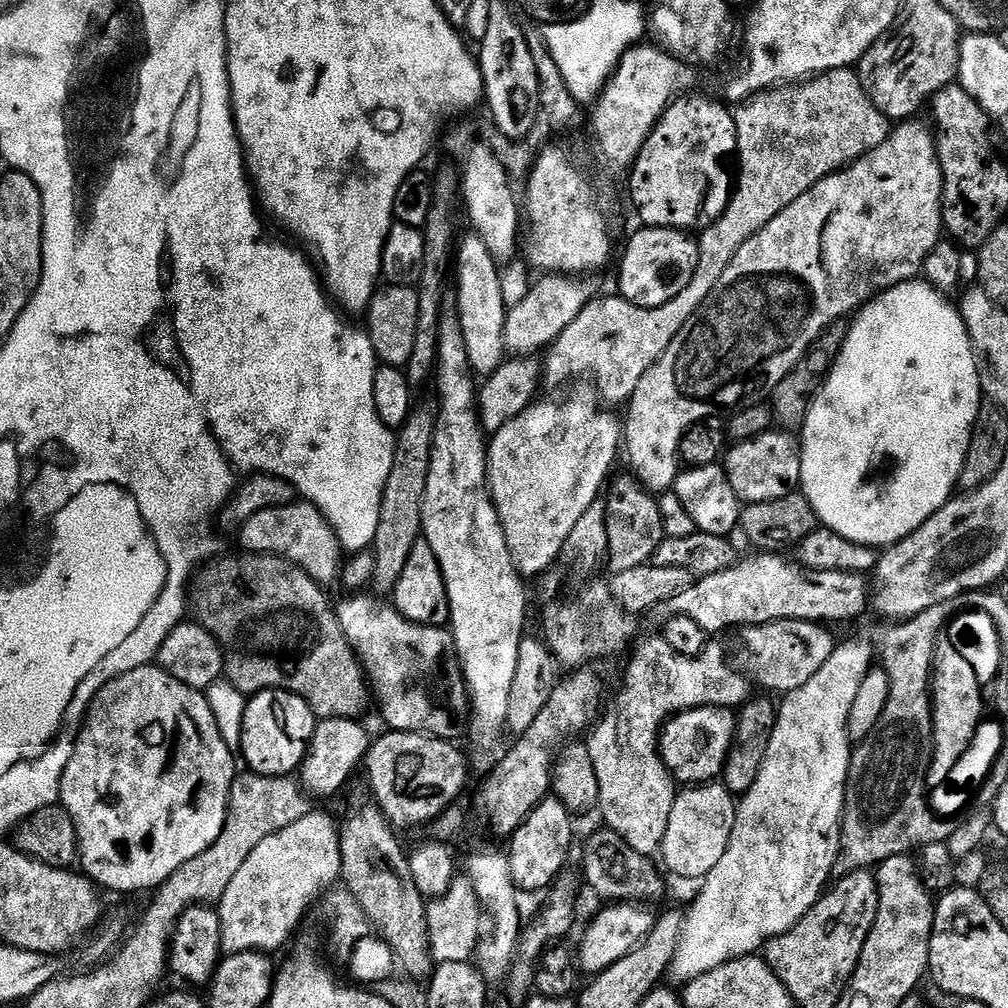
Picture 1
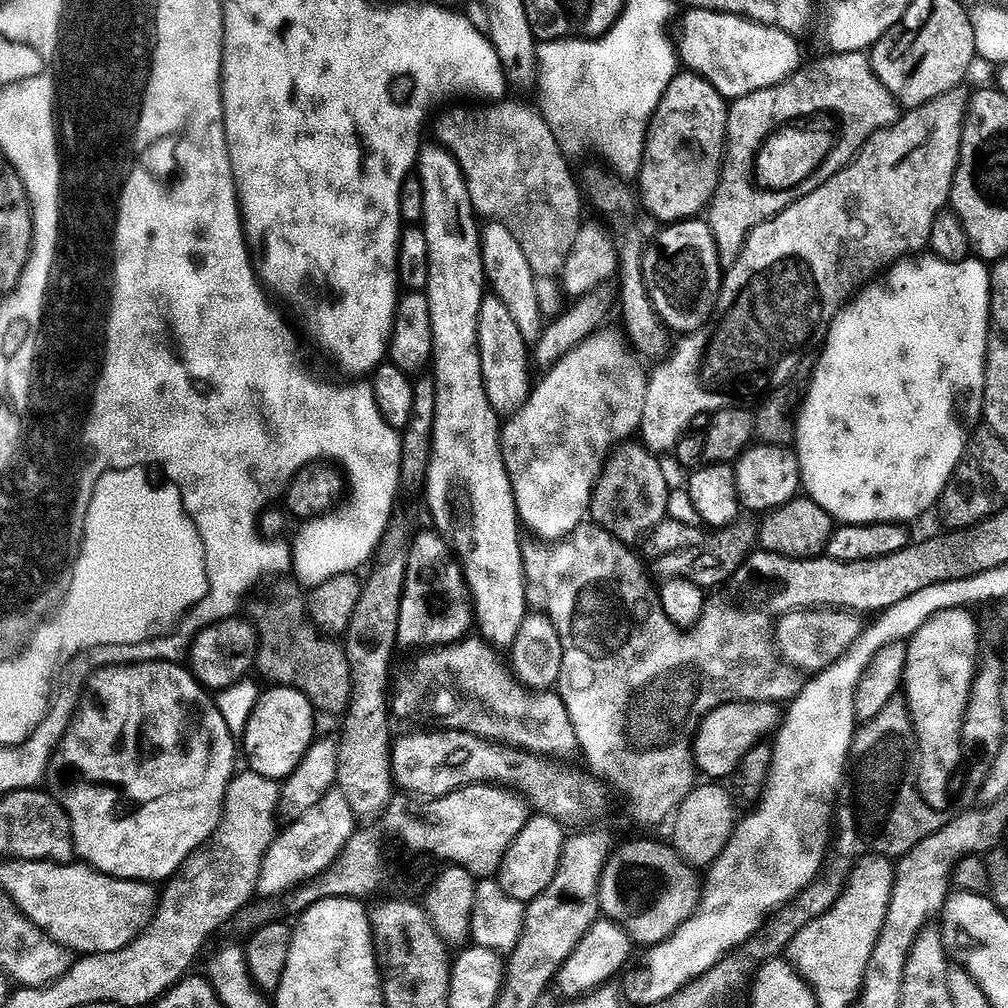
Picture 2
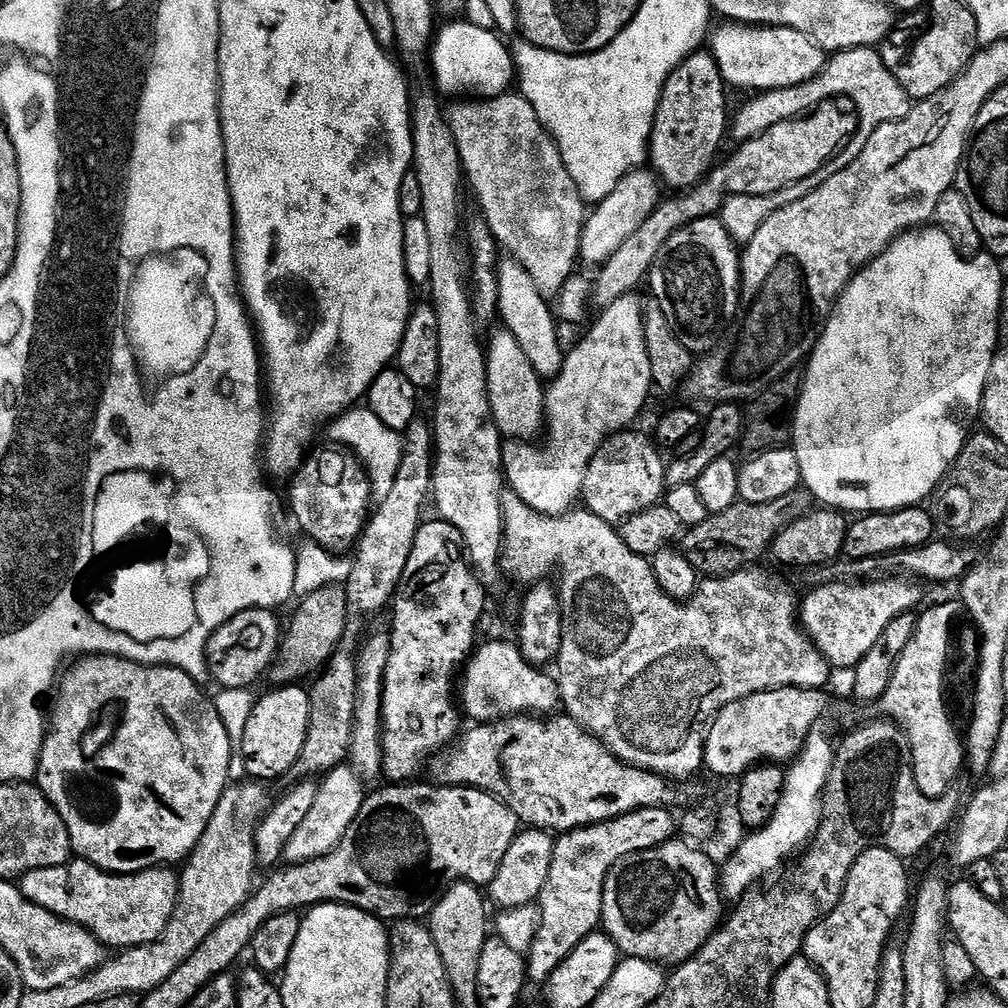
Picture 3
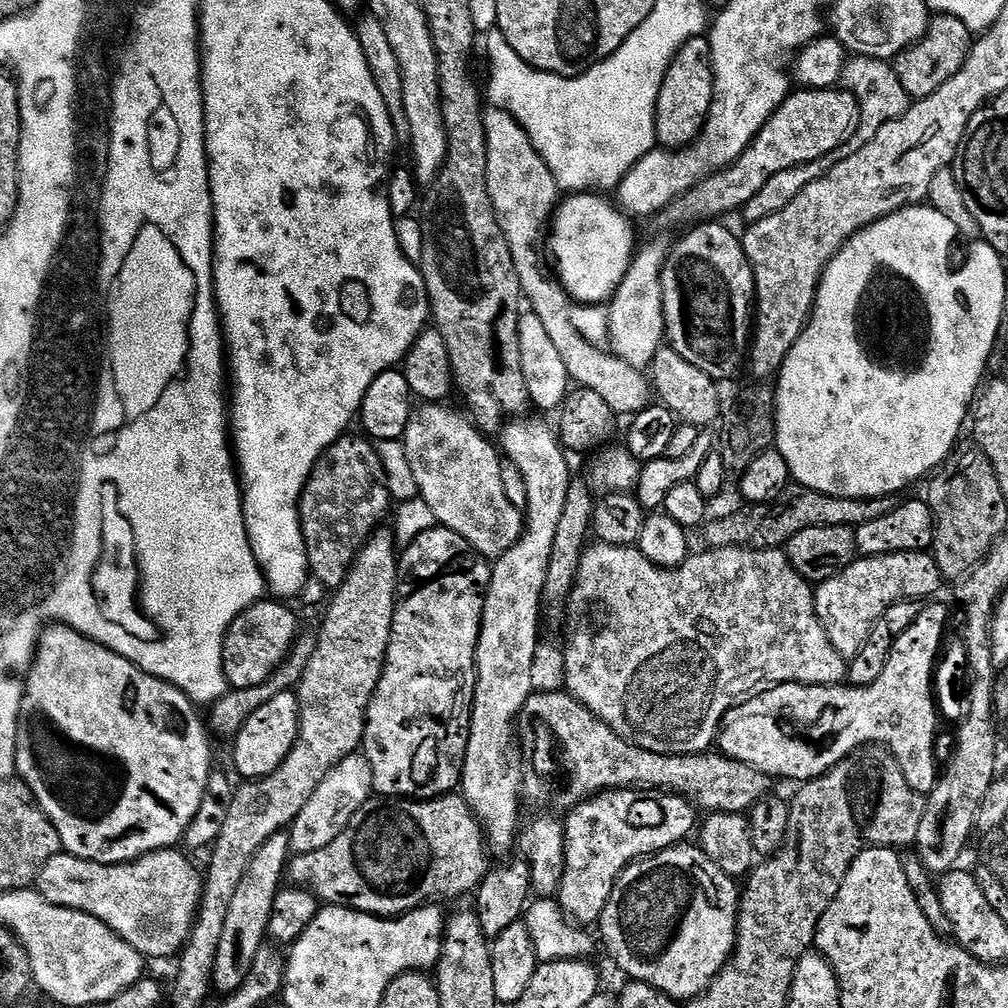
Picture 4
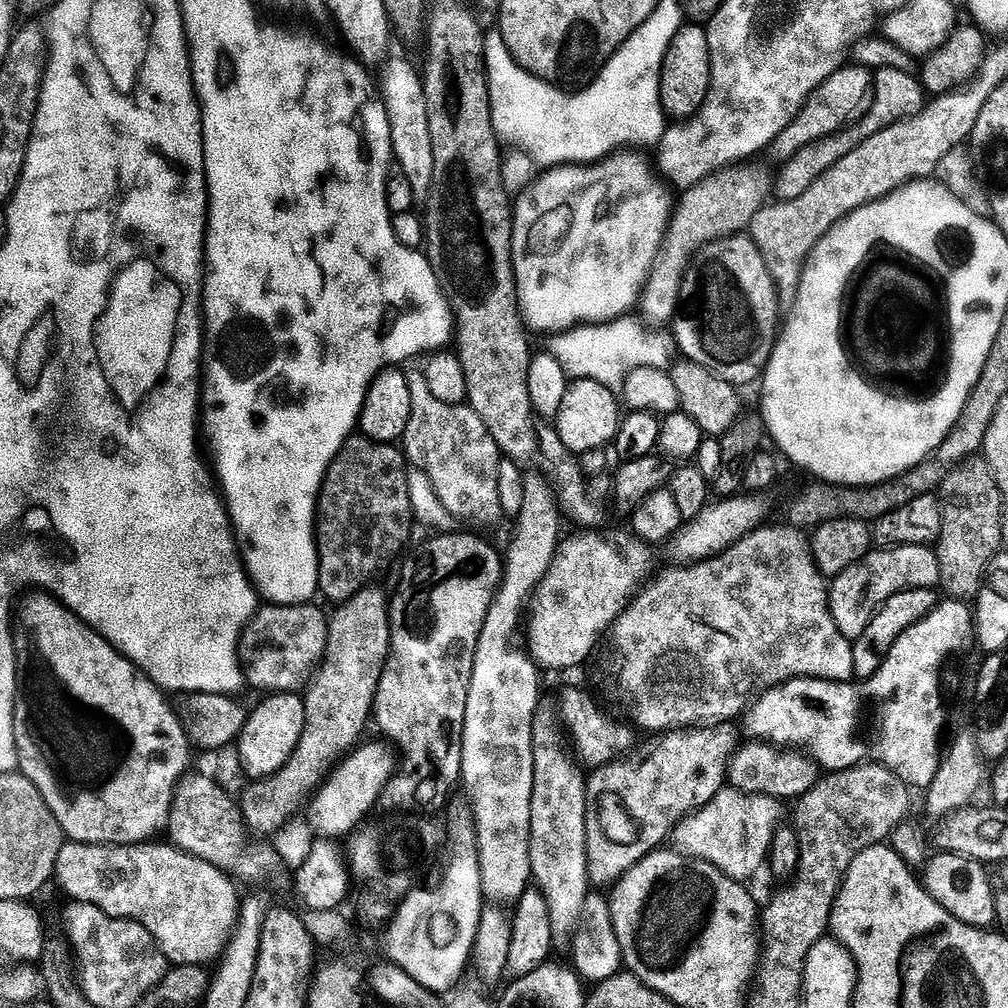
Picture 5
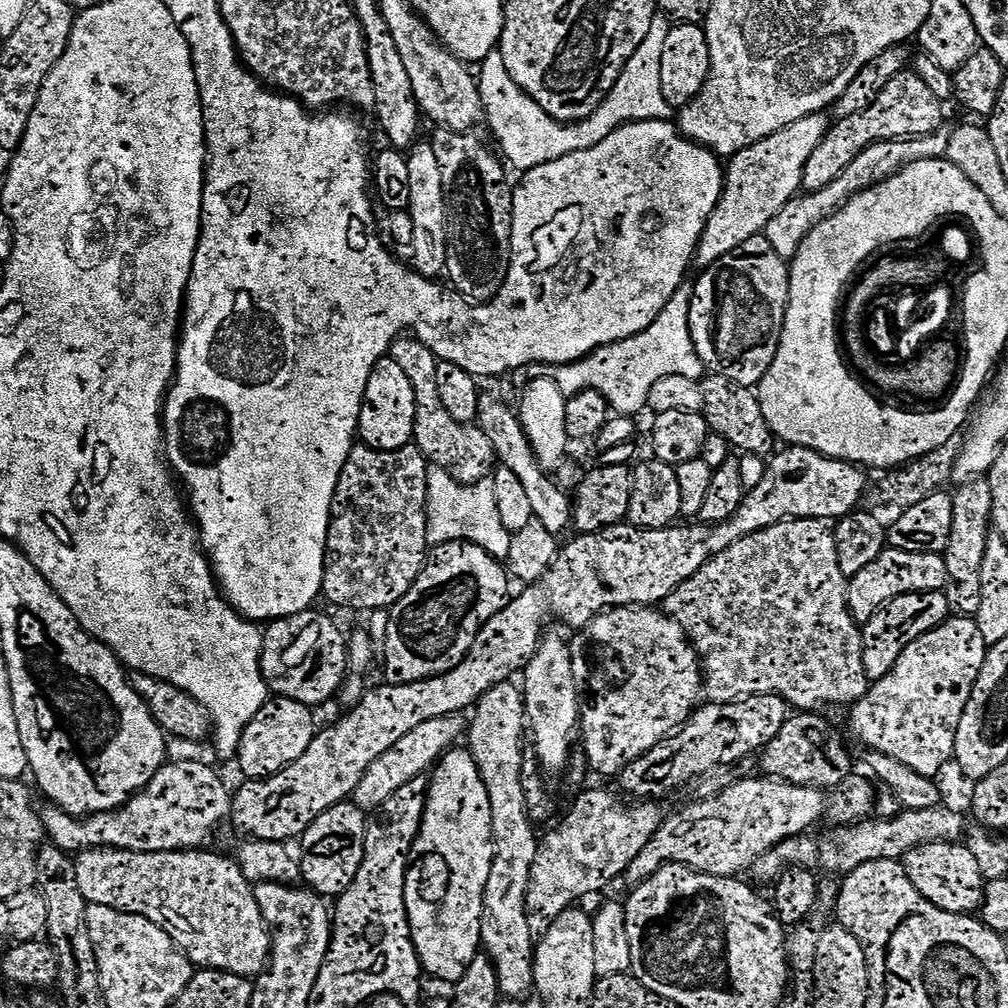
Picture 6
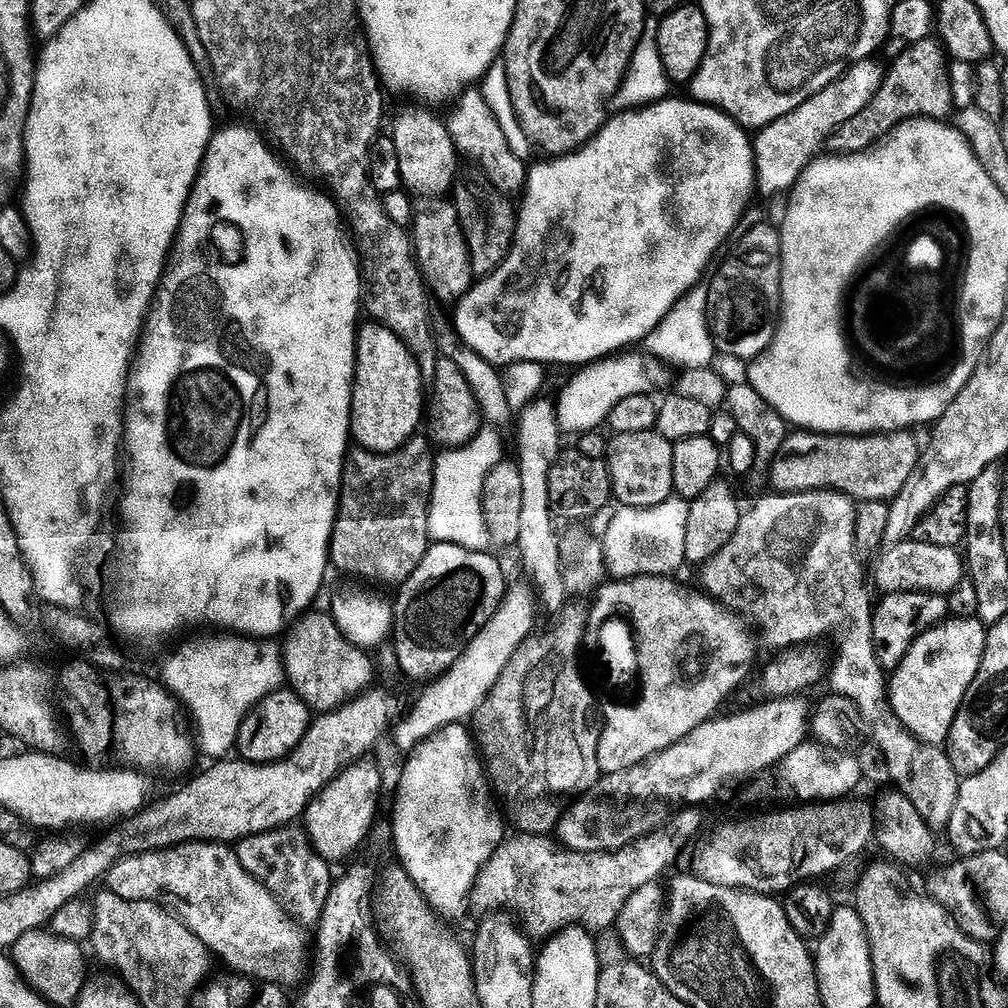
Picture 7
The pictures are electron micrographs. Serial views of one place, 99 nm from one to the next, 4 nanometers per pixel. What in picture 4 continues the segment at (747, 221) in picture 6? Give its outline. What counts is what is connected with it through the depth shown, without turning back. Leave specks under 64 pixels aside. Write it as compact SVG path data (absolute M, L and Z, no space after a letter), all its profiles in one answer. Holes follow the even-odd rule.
M664 238L654 239L645 248L643 245L633 257L632 264L607 309L611 351L619 358L629 361L636 369L651 365L666 338L660 271L671 251L671 245L671 241Z

